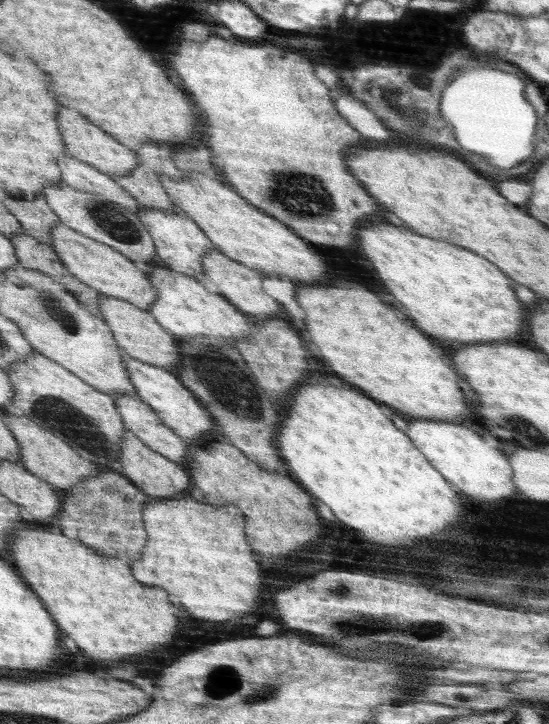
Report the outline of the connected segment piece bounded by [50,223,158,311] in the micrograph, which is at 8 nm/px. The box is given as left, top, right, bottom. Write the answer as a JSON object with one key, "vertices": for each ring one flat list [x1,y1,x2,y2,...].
{"vertices":[[62,223,56,224,52,228,50,236,52,237,51,246,55,249,56,255,60,257,60,261,66,265,72,275,84,284,95,288,103,295,126,300,142,310,148,311,150,306,156,302,158,291,152,285,152,281,142,273,143,267,120,254,115,248,96,242]]}

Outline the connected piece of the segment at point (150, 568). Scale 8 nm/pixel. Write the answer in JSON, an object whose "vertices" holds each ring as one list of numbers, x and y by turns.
{"vertices":[[190,494,174,498,151,498,142,510,144,528,148,532,148,544,140,562,132,566,132,574,138,582,146,586,164,588,166,592,178,596,186,612,208,622,228,622,242,618,252,612,262,602,262,570,260,556,252,552,246,542,243,512,232,504,212,506,194,499]]}

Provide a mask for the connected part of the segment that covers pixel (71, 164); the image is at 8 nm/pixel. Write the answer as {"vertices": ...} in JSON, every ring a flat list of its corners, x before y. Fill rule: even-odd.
{"vertices":[[64,156,62,160,62,172,60,172,61,181,72,188,90,192,90,194,100,194,122,208,130,210,132,214,138,215,140,210,146,210,147,206,139,203,130,193,116,183,112,177,102,174,86,162,80,162,76,158]]}

